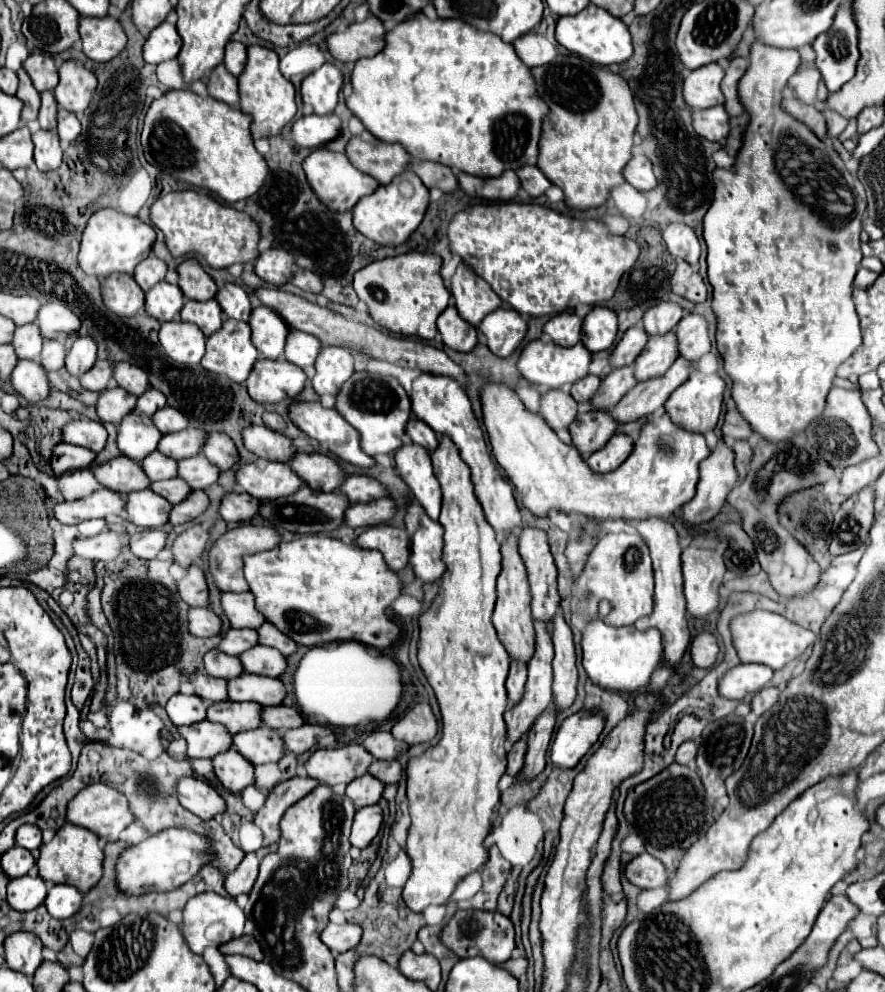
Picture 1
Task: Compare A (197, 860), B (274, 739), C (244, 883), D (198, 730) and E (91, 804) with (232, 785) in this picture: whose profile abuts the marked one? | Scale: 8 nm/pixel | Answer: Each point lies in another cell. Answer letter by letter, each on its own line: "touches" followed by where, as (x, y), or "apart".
A: apart
B: touches (243, 755)
C: apart
D: touches (222, 752)
E: apart

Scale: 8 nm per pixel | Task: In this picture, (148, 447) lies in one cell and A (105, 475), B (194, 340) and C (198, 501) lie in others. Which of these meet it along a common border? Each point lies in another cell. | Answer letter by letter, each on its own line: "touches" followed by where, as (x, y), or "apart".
A: touches (130, 458)
B: apart
C: apart

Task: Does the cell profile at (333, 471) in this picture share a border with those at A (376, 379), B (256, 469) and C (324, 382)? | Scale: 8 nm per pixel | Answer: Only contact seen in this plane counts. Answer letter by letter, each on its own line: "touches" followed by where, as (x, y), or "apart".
A: apart
B: touches (296, 473)
C: apart

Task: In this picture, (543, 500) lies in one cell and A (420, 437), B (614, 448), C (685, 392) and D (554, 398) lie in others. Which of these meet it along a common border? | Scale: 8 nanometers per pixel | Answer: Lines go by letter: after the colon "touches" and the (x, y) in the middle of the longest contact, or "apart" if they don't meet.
A: apart
B: touches (614, 468)
C: touches (680, 426)
D: touches (545, 421)

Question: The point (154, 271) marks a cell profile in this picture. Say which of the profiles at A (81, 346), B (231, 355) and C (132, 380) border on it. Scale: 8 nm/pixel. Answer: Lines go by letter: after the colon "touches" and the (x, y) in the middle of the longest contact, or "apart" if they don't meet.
A: apart
B: apart
C: apart

